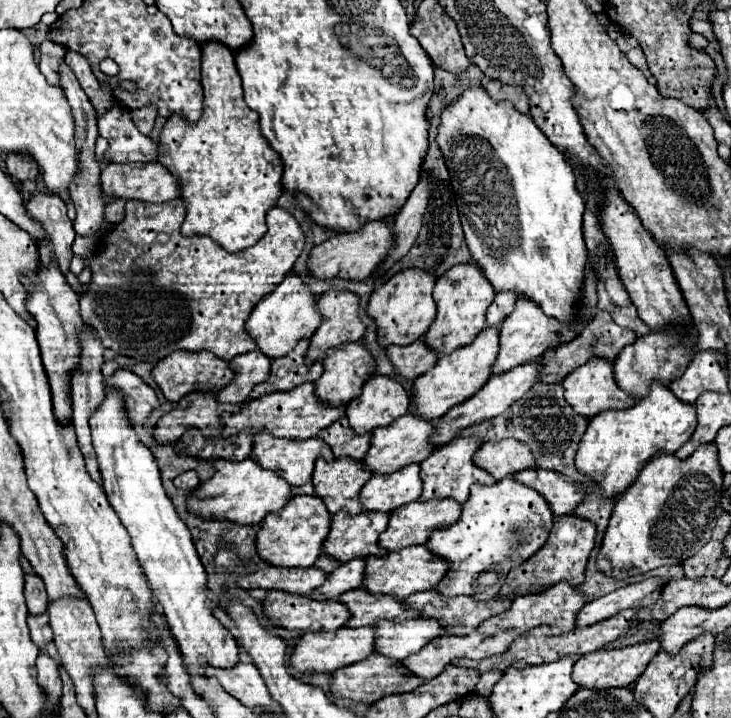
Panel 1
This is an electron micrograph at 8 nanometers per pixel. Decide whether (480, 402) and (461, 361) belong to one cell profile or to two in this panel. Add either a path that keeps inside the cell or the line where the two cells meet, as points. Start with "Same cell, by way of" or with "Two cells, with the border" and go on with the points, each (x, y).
Two cells, with the border (437, 420), (439, 417), (444, 416), (450, 408), (474, 396), (493, 375)

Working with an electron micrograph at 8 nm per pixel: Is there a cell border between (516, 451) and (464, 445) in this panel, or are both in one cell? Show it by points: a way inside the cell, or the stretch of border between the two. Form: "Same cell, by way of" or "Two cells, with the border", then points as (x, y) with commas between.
Two cells, with the border (483, 442), (482, 447), (478, 448), (478, 451), (474, 454), (474, 464), (483, 468), (486, 472), (490, 472), (497, 481)

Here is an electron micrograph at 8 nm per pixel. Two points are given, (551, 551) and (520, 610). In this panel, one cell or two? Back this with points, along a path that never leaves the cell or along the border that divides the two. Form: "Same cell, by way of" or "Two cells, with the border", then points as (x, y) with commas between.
Two cells, with the border (513, 597), (541, 592), (544, 588), (561, 581), (568, 581), (574, 586), (579, 586)

